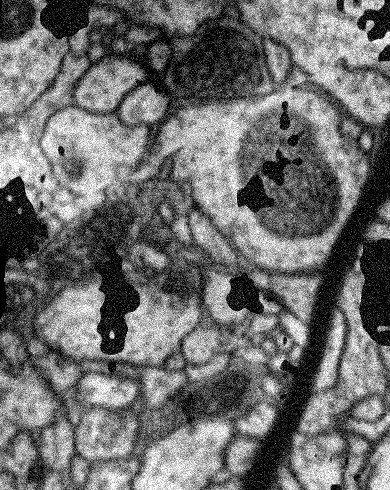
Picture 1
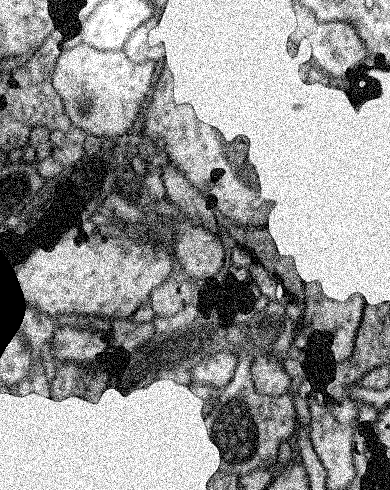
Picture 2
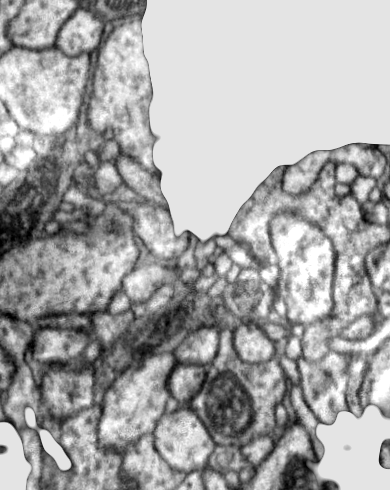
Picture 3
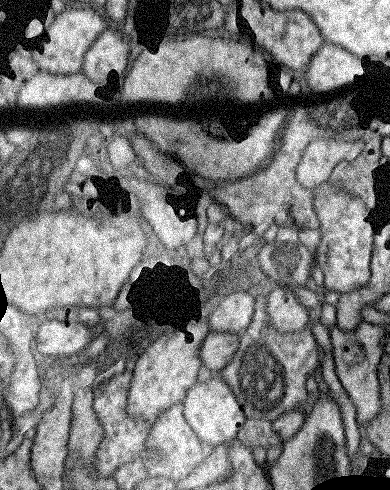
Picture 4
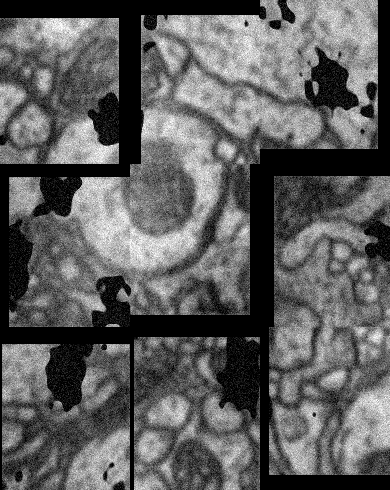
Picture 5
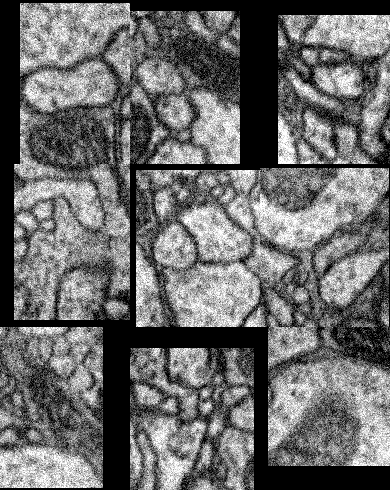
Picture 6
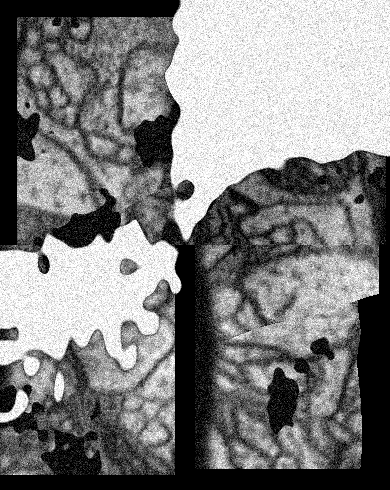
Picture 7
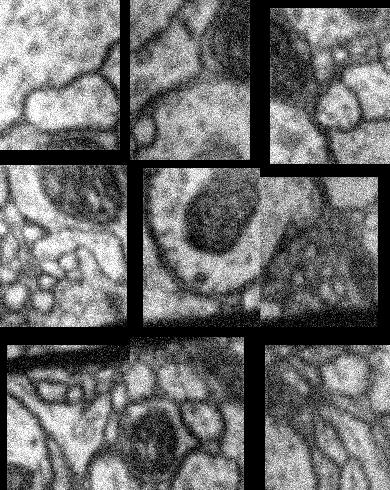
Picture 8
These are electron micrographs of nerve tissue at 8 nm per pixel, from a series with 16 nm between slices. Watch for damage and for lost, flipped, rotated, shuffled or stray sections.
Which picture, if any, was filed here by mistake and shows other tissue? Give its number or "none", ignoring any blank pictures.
none

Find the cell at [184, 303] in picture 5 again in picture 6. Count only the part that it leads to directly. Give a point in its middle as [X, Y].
[282, 311]

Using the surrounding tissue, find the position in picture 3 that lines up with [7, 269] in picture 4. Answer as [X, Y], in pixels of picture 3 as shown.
[0, 285]

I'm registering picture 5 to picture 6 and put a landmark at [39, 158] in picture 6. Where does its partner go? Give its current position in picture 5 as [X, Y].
[355, 190]

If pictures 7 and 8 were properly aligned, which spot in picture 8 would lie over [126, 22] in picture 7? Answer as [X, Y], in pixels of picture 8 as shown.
[89, 298]

